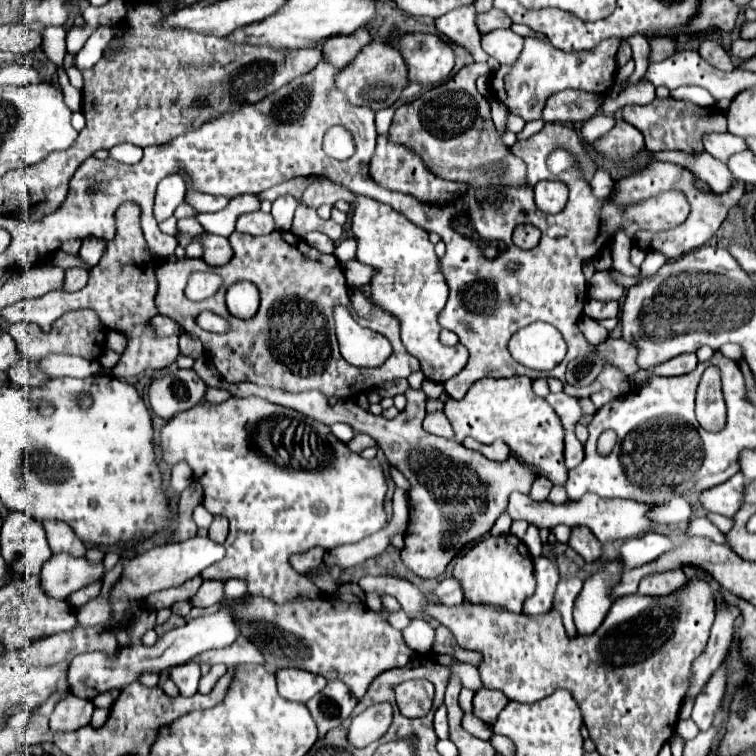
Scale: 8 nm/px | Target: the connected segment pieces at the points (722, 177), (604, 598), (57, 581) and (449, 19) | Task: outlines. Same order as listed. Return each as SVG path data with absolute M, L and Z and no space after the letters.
M705 150L697 152L695 156L687 156L687 152L657 152L653 153L651 161L675 162L687 170L691 170L697 178L707 182L715 192L727 192L733 176L721 160L713 160Z
M603 560L599 570L585 582L577 602L575 602L575 626L579 634L593 634L611 608L609 590L619 582L623 574L623 564L619 560Z
M53 554L47 564L43 564L39 580L47 596L65 600L79 588L99 580L103 574L103 564L91 566L85 558L73 558L69 554Z
M463 6L463 8L451 10L445 16L437 18L435 26L449 42L467 50L475 62L487 62L489 56L483 52L483 48L479 44L481 34L475 26L475 14L477 12L473 6Z

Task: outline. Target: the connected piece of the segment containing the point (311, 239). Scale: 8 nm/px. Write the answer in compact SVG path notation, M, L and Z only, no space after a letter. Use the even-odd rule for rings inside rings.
M313 232L306 235L304 240L323 254L333 254L335 243L325 234Z

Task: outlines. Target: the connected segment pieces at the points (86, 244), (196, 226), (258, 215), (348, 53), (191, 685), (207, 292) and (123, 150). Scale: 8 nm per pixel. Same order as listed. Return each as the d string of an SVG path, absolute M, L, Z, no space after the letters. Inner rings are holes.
M89 237L82 240L79 256L89 264L89 268L93 268L103 258L103 252L105 252L105 240Z
M185 218L185 220L179 220L179 230L183 232L183 238L181 238L181 244L185 246L189 242L191 236L203 232L203 226L197 222L197 218Z
M261 210L243 214L237 218L237 232L247 232L253 236L259 236L259 234L269 234L273 230L275 230L275 224L273 224L271 214L265 214Z
M365 28L359 32L353 32L351 36L331 36L331 40L323 46L323 60L329 64L335 64L335 68L345 68L357 52L371 42L371 36Z
M197 662L179 664L169 670L169 678L175 682L181 696L193 696L193 694L197 694L197 686L199 686L199 678L201 678L199 664Z
M193 272L189 276L185 294L191 300L203 300L213 296L219 290L219 286L221 286L221 280L217 278L217 274Z
M119 144L119 146L111 148L109 152L111 152L111 158L115 158L119 162L125 162L125 164L139 162L141 156L143 156L143 148L133 146L133 144Z

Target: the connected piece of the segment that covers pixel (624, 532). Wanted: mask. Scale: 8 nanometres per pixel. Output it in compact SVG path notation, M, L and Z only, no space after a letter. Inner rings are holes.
M513 492L511 500L509 500L509 516L511 520L525 520L527 524L539 526L539 528L555 528L557 524L573 524L573 526L587 526L594 536L597 536L601 542L609 542L609 540L617 540L617 538L633 538L637 536L637 532L645 530L649 526L649 518L645 516L645 512L649 510L649 506L633 502L633 500L619 500L619 498L601 498L595 494L587 494L579 500L567 500L563 504L553 504L549 500L533 500L527 494L521 492Z

